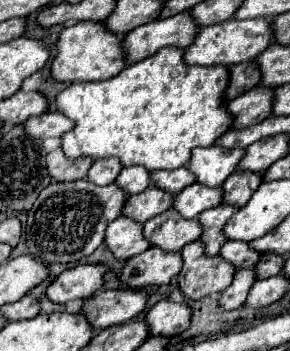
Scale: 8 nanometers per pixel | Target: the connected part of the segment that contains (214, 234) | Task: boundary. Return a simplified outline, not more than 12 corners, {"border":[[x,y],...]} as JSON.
{"border":[[220,204],[200,214],[206,252],[216,256],[224,242],[224,224],[238,210]]}

